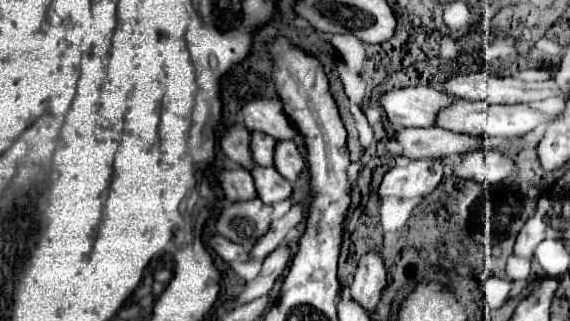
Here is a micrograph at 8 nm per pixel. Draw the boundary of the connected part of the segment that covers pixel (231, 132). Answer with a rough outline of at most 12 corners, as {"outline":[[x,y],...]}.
{"outline":[[229,126],[221,150],[239,166],[251,170],[249,130]]}

